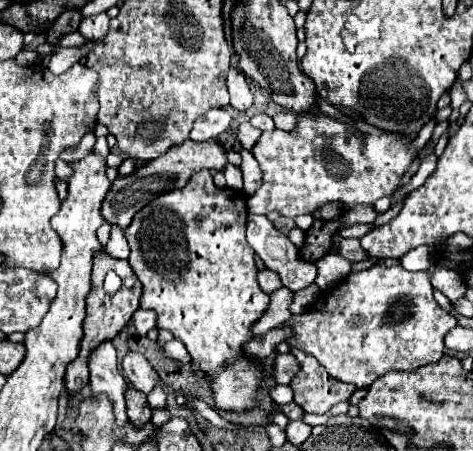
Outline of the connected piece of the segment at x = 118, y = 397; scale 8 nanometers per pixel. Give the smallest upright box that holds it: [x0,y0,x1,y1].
[89,342,129,426]

